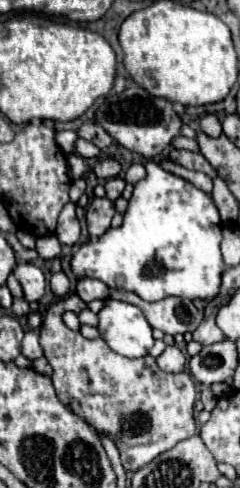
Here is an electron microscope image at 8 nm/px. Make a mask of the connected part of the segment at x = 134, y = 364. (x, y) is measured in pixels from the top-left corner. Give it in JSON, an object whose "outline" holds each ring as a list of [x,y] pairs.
{"outline":[[[68,294],[48,308],[40,330],[40,346],[54,368],[52,384],[62,404],[114,440],[128,472],[144,468],[164,450],[190,438],[196,432],[192,376],[162,372],[152,356],[132,360],[112,352],[104,340],[86,340],[80,332],[64,326],[62,312],[70,308],[86,308],[86,304],[76,294]]]}

